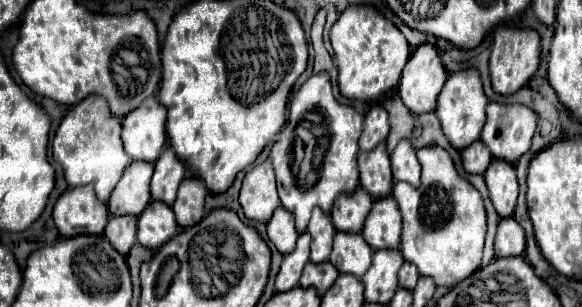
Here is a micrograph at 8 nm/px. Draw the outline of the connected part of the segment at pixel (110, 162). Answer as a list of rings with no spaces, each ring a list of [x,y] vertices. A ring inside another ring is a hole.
[[[88,97],[86,101],[78,103],[76,107],[68,111],[68,115],[64,117],[64,121],[60,123],[56,131],[52,151],[54,151],[54,161],[64,167],[64,177],[70,187],[92,185],[96,191],[96,197],[102,203],[108,201],[112,189],[116,187],[120,179],[116,177],[116,171],[120,171],[118,175],[122,175],[122,171],[130,163],[122,147],[120,131],[122,131],[122,119],[110,115],[108,103],[102,97]],[[108,121],[110,121],[110,137],[108,137],[108,127],[106,127]]]

